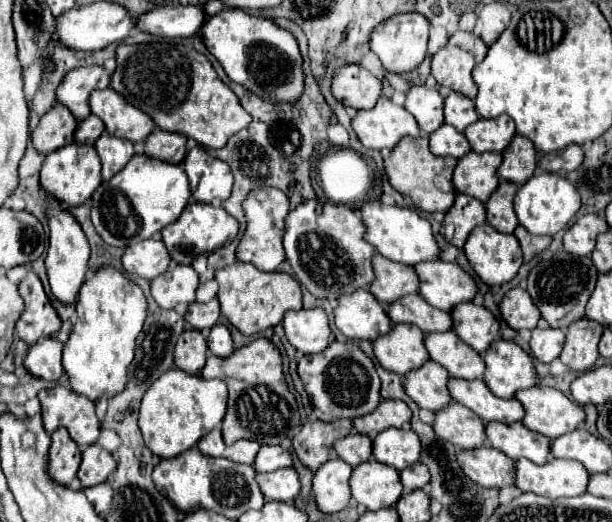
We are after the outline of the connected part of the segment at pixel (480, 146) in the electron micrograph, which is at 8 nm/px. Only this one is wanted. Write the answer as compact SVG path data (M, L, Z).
M501 114L501 118L495 120L479 118L475 124L467 126L463 134L473 152L501 152L515 136L515 126L511 118Z

